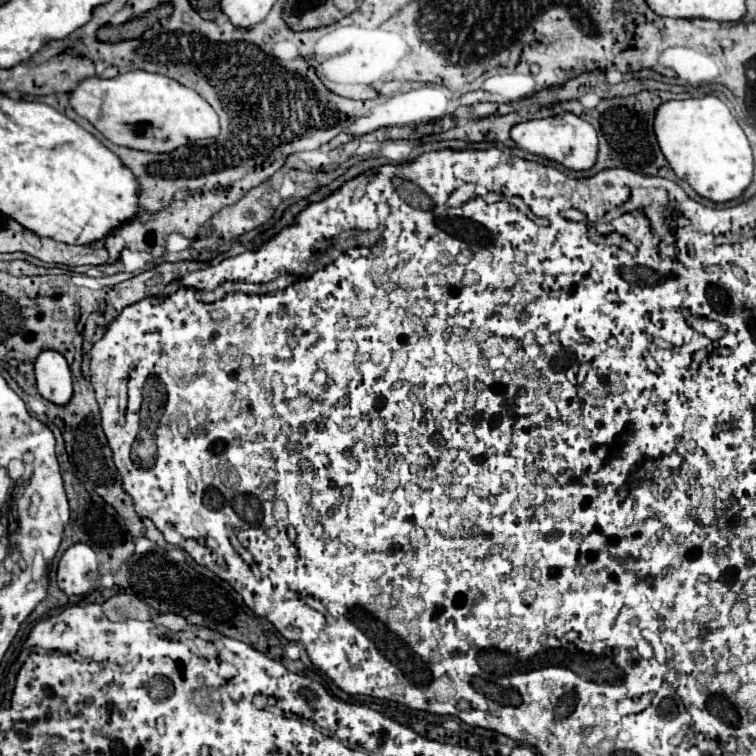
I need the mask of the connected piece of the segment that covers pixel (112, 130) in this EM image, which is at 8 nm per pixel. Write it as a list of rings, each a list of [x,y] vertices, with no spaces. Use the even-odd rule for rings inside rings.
[[[130,71],[116,79],[90,77],[70,93],[70,105],[112,143],[140,151],[172,153],[178,147],[220,135],[218,115],[210,103],[194,89],[158,73]]]

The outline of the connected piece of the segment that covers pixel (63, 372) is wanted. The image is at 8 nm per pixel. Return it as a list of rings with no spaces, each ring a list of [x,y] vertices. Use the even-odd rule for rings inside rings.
[[[42,351],[34,363],[38,391],[50,403],[62,407],[72,399],[72,373],[66,359],[56,351]]]

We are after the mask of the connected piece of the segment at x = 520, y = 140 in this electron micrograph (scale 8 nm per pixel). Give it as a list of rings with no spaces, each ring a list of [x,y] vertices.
[[[566,113],[562,117],[536,119],[536,121],[520,123],[510,131],[510,135],[516,141],[516,145],[522,147],[524,151],[538,155],[538,157],[544,157],[544,159],[550,159],[554,163],[560,163],[570,171],[592,169],[596,163],[596,157],[598,157],[596,129],[588,121],[584,121],[572,113]]]

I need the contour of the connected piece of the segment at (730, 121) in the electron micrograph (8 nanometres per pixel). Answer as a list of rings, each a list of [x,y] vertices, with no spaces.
[[[716,95],[662,103],[654,119],[654,131],[674,173],[700,197],[714,203],[734,201],[752,183],[754,157],[750,143],[736,117]]]

